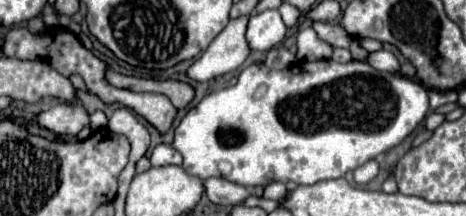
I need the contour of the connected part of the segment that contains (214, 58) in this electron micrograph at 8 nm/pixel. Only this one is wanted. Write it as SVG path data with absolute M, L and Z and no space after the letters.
M240 16L230 20L228 26L212 40L212 44L202 52L200 58L188 68L188 78L196 82L206 82L226 72L232 72L244 64L250 54L248 42L244 38L246 24L250 16Z

